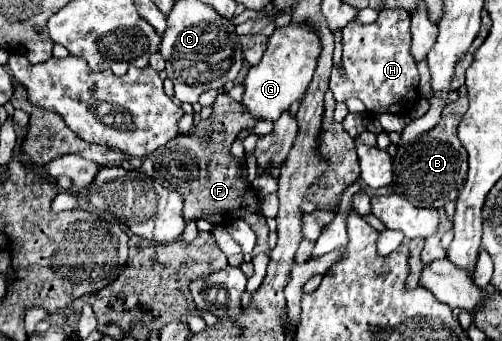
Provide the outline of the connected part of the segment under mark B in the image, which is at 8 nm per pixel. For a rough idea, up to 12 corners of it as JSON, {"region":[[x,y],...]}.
{"region":[[468,96],[394,156],[396,194],[434,208],[456,200],[468,154]]}

